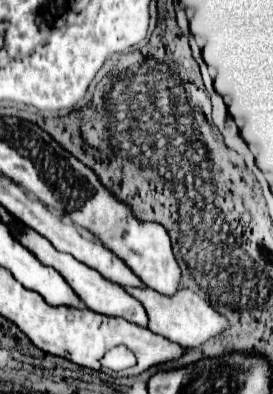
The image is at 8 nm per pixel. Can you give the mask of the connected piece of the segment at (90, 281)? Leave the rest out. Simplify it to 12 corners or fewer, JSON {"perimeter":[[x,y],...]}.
{"perimeter":[[24,226],[16,236],[86,308],[146,326],[142,304]]}

